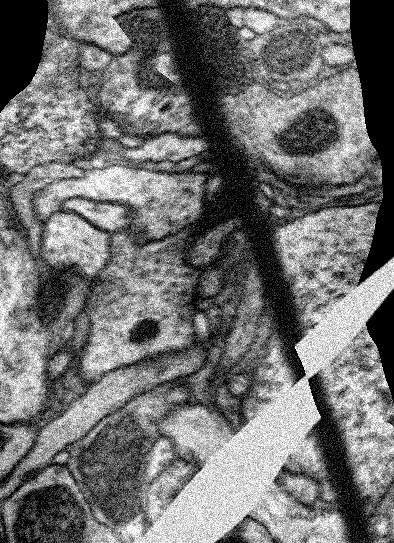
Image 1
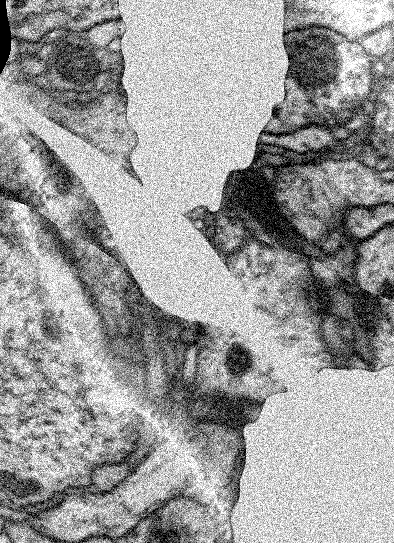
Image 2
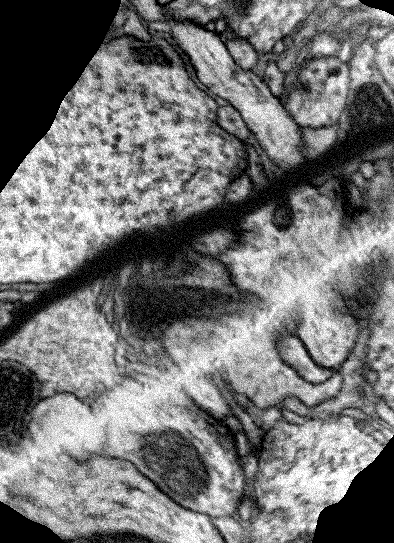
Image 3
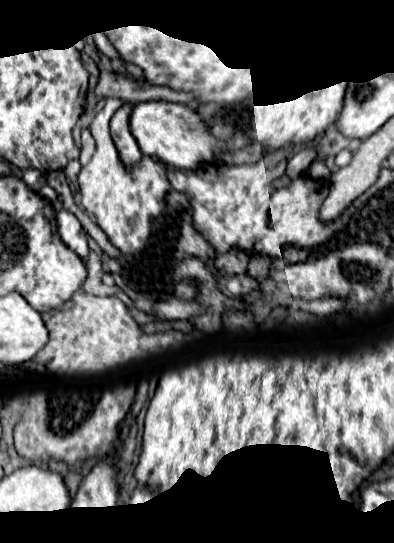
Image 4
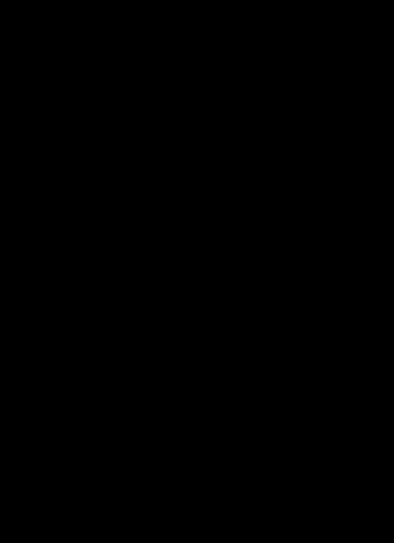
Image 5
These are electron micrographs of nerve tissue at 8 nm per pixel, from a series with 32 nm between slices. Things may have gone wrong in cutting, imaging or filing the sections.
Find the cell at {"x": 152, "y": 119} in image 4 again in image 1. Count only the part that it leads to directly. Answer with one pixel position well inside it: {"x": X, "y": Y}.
{"x": 72, "y": 243}

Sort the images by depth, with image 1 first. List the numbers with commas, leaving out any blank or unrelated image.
1, 2, 3, 4

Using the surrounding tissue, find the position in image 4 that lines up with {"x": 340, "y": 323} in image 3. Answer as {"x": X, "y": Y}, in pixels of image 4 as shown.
{"x": 179, "y": 124}

